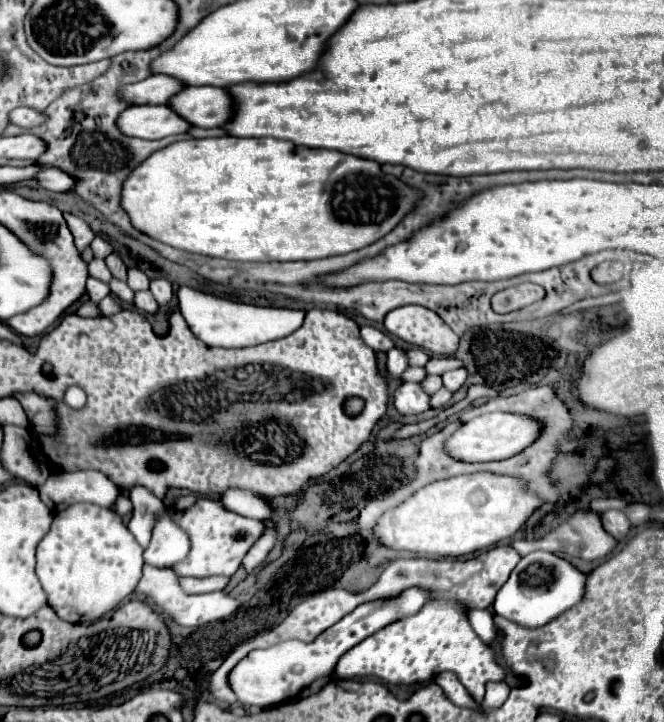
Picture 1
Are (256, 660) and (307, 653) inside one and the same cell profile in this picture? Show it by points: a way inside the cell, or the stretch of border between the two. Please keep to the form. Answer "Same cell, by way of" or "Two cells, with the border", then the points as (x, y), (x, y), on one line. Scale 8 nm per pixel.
Same cell, by way of (282, 660)

